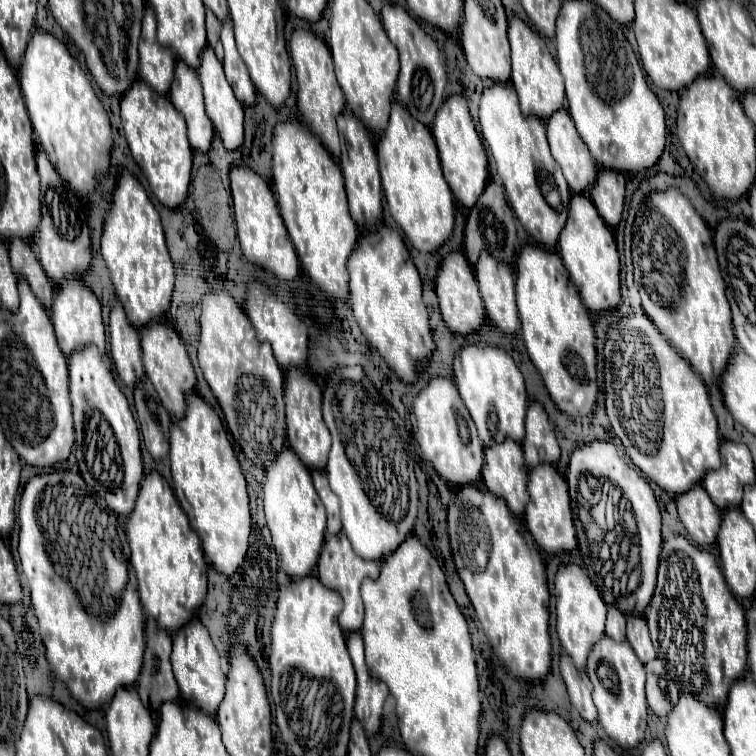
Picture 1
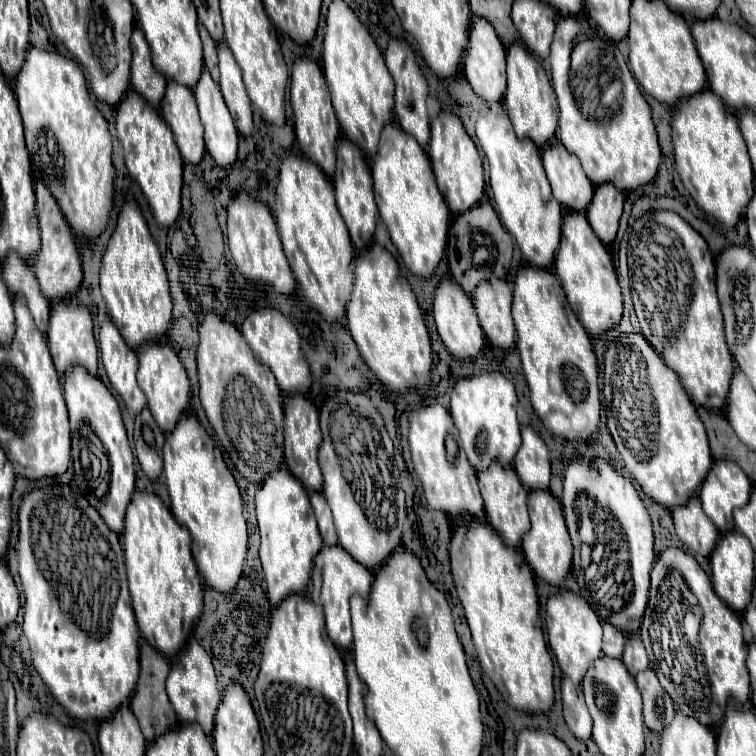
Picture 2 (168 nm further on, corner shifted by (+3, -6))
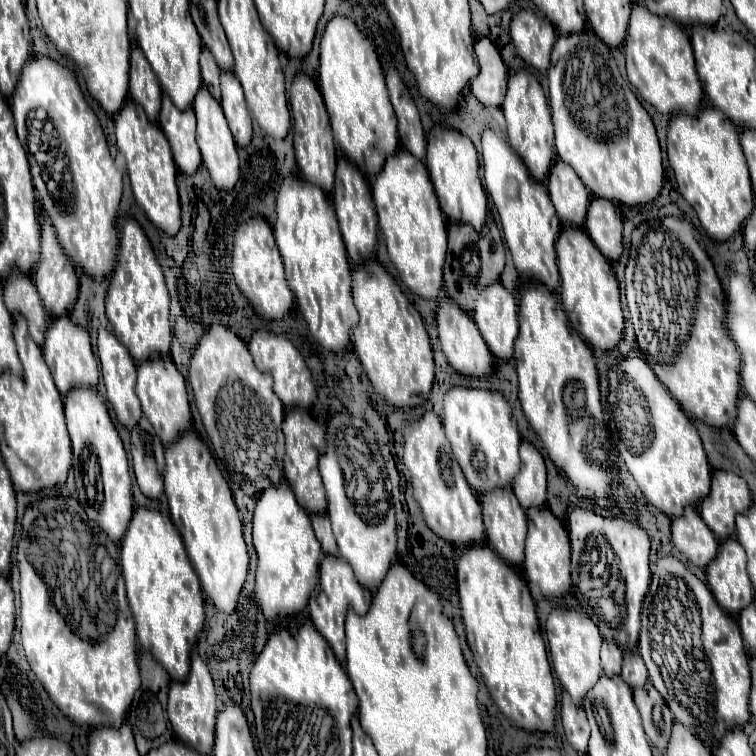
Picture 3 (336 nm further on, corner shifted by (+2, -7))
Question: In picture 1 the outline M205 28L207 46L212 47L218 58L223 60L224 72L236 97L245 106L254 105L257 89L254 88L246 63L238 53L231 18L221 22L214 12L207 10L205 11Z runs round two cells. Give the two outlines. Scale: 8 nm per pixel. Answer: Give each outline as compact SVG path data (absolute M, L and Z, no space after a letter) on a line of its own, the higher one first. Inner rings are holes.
M210 10L205 11L205 28L207 32L207 46L212 47L218 58L223 60L224 48L220 39L222 22Z
M231 18L222 22L220 39L224 48L223 69L232 90L243 105L254 105L257 89L254 88L246 63L238 53Z

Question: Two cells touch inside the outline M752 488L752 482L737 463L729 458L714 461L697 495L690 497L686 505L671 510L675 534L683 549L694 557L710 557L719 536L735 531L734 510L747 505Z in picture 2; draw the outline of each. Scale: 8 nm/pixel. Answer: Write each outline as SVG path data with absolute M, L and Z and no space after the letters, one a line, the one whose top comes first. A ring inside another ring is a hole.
M729 458L722 461L714 461L711 470L707 474L702 486L700 486L697 496L703 507L703 512L711 519L718 530L718 533L725 534L734 532L734 510L747 505L752 492L752 482L747 478L742 467L733 462Z
M697 495L689 498L686 505L671 510L675 534L683 549L694 557L710 557L721 535L703 512Z

